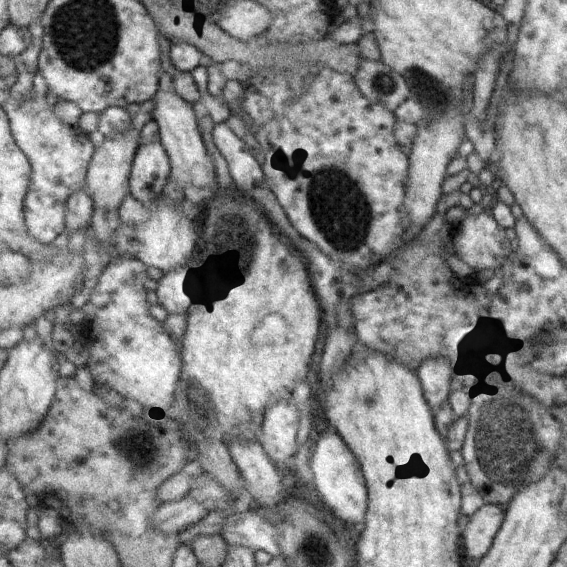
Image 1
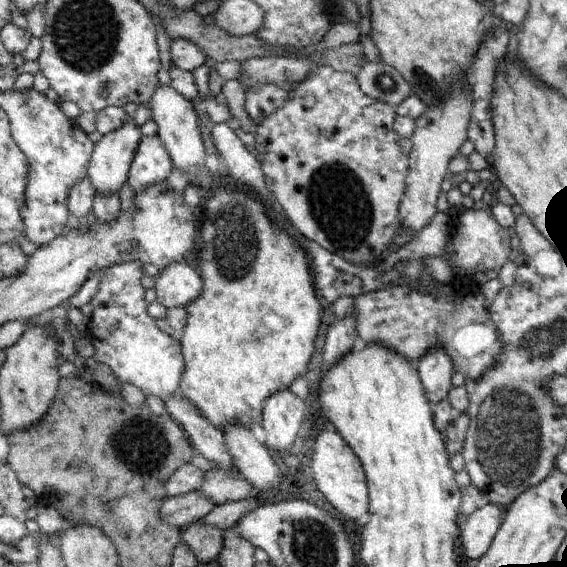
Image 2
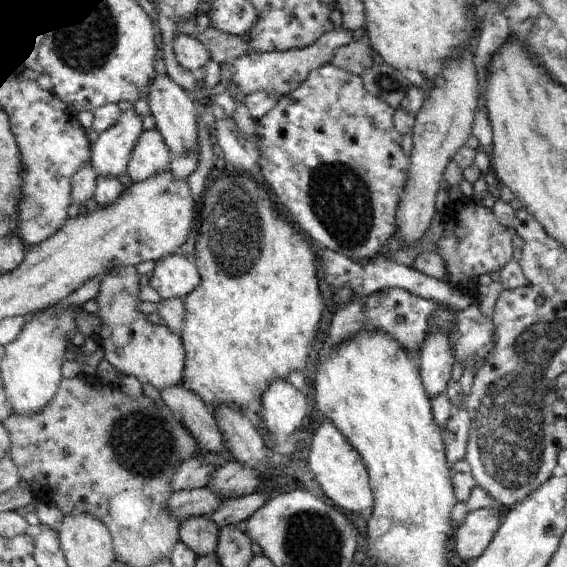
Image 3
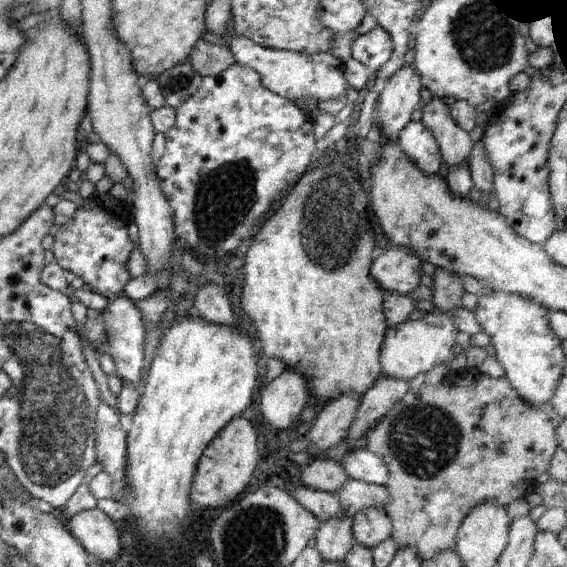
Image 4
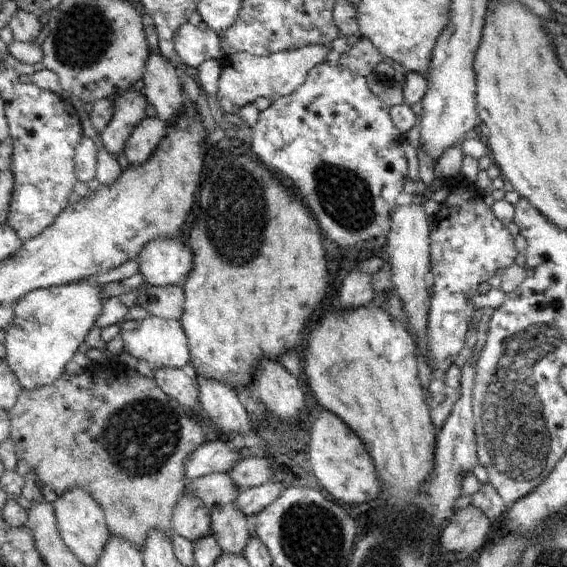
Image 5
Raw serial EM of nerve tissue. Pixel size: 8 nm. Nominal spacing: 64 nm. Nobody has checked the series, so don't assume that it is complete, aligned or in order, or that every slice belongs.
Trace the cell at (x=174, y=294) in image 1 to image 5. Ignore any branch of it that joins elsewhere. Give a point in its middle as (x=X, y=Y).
(x=164, y=262)

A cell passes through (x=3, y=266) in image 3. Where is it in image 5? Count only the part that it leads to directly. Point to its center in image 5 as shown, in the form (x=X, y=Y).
(x=0, y=243)

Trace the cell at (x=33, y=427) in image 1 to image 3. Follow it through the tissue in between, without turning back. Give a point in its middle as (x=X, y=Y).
(x=31, y=367)

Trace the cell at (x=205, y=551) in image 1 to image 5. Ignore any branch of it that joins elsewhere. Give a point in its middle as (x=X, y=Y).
(x=192, y=520)

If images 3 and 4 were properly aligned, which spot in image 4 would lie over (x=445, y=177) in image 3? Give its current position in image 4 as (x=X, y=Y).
(x=121, y=177)

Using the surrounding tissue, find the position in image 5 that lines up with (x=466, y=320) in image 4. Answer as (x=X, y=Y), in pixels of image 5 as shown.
(x=100, y=320)

